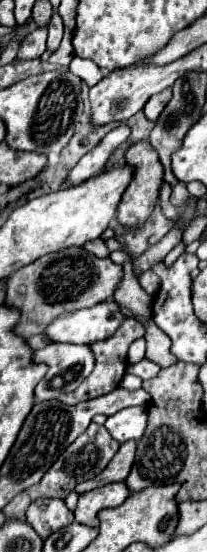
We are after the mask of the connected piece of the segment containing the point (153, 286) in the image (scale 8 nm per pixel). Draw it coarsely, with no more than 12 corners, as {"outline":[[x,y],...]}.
{"outline":[[147,270],[139,276],[139,284],[147,294],[159,290],[161,280]]}

